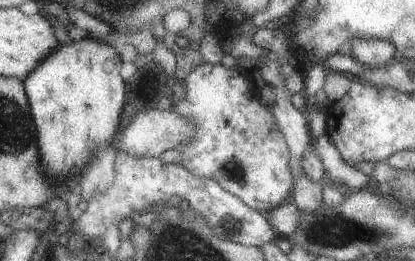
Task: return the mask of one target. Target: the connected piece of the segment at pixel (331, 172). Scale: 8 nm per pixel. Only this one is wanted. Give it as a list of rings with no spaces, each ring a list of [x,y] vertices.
[[[325,134],[312,139],[311,144],[322,164],[326,181],[333,181],[335,186],[338,184],[345,185],[350,190],[371,185],[372,181],[369,176],[349,167],[342,160],[334,144]]]

